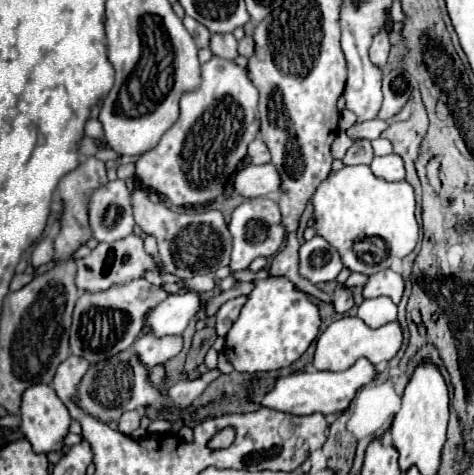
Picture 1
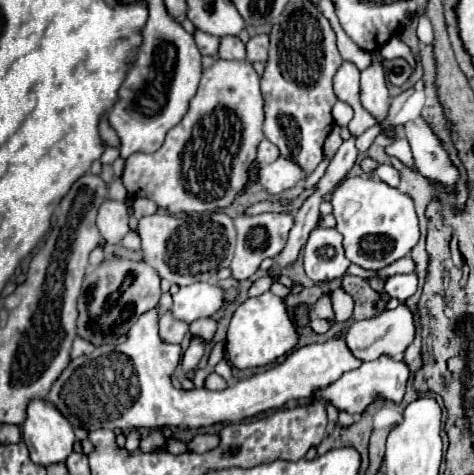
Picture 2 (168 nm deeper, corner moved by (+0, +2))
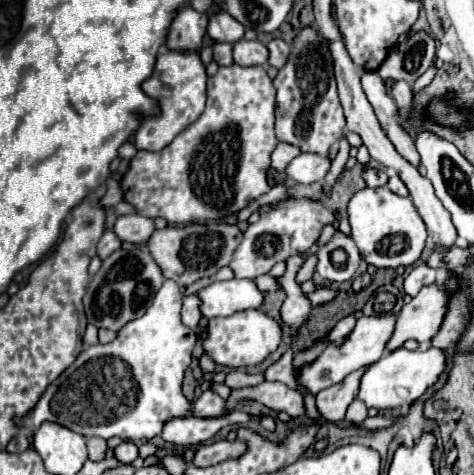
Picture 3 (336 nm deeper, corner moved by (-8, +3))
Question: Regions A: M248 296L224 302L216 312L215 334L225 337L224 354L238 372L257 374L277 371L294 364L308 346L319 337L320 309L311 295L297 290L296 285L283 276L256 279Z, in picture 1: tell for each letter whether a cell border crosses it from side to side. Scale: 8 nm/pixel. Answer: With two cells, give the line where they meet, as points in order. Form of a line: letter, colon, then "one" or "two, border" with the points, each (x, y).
A: two, border (247, 296), (237, 316), (225, 336)

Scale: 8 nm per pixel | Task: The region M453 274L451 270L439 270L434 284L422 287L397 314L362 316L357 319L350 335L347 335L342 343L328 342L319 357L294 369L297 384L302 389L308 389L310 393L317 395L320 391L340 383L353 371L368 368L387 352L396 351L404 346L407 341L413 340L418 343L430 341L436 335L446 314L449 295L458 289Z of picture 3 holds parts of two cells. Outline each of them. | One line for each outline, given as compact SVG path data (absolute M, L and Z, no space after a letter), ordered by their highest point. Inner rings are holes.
M439 270L437 280L433 285L422 287L415 297L397 313L397 319L390 340L386 342L385 352L396 351L404 346L407 341L426 343L436 335L447 311L447 300L449 295L458 289L458 284L453 278L451 270Z
M385 314L377 316L362 316L357 319L350 335L344 338L340 344L328 342L324 351L310 363L302 364L299 368L294 369L295 381L302 387L314 395L320 393L336 383L340 383L347 375L353 371L362 368L368 368L372 363L376 363L378 359L386 354L386 342L392 336L397 314Z

